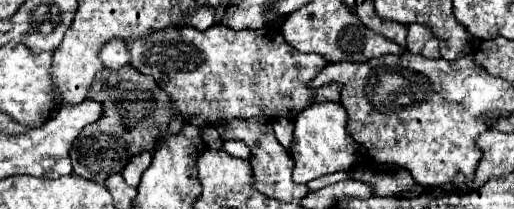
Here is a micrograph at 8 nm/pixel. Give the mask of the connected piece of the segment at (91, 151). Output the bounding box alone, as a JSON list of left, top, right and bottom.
[70,65,174,185]

